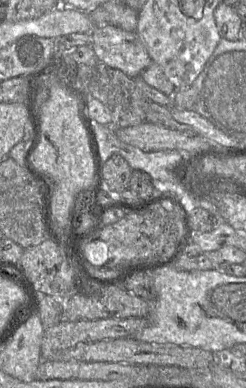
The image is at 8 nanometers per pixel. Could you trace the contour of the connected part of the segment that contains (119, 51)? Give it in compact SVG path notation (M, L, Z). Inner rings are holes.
M112 24L95 27L91 47L98 63L117 69L135 79L152 63L136 32L122 30Z

